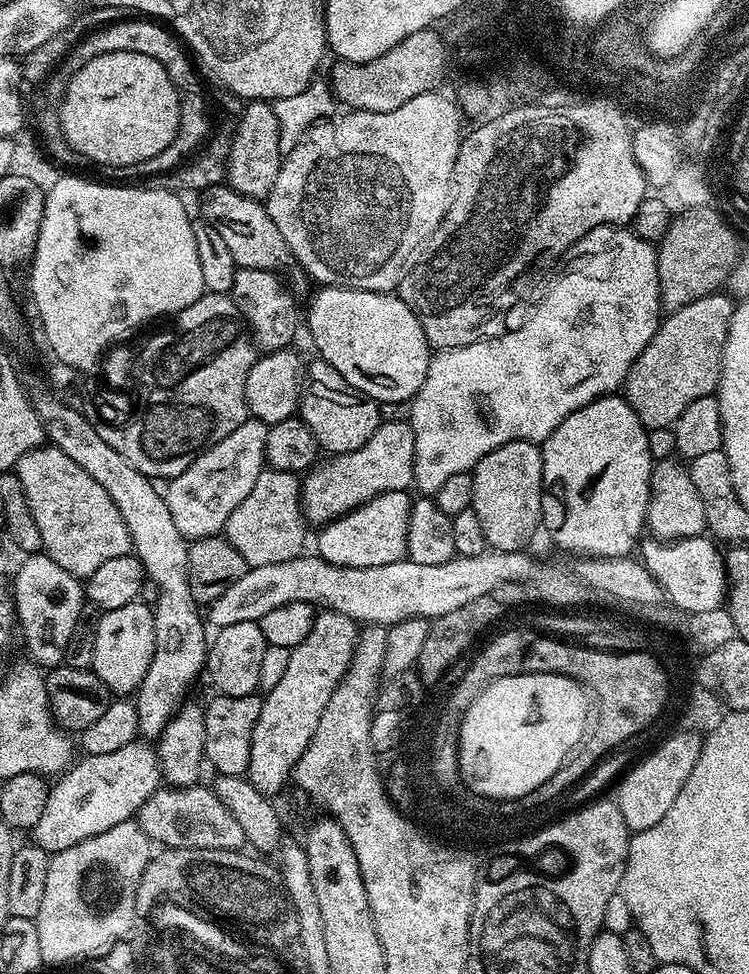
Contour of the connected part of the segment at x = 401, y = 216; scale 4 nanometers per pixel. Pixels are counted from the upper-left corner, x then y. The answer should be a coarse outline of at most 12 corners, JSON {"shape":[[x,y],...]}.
{"shape":[[439,91],[312,126],[266,207],[317,285],[391,293],[448,213]]}

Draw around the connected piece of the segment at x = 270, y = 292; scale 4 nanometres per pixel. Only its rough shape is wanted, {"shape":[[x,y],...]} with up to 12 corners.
{"shape":[[237,268],[232,300],[264,352],[301,327],[292,292],[267,268]]}

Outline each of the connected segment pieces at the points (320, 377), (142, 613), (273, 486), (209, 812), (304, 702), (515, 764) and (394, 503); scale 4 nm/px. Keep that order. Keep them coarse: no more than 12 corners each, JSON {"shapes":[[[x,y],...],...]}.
{"shapes":[[[307,365],[298,415],[328,454],[358,450],[379,403],[334,366]],[[154,611],[100,612],[92,671],[109,693],[140,689],[154,658]],[[265,467],[223,535],[249,568],[305,551],[301,477]],[[161,786],[140,807],[153,845],[243,849],[211,787]],[[319,613],[267,689],[246,779],[296,771],[356,649],[357,621]],[[523,670],[460,719],[460,779],[521,801],[589,727],[579,680]],[[387,492],[323,525],[320,559],[390,566],[408,555],[413,497]]]}

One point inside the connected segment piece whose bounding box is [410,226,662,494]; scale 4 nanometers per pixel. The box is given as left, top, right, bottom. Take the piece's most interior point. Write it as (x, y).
(579, 344)

